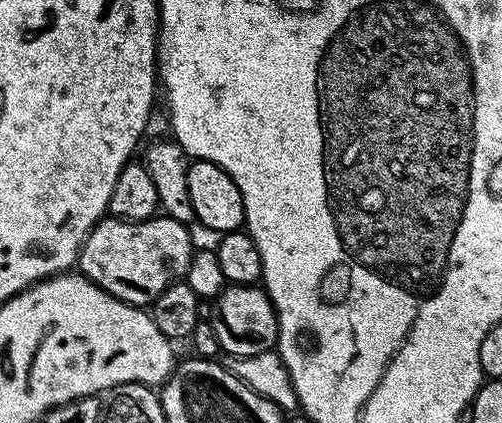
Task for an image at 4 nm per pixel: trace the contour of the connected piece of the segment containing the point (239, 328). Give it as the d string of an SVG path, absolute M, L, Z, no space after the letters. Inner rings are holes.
M227 285L213 301L210 323L225 355L248 358L271 351L278 340L278 317L266 292L258 286Z

